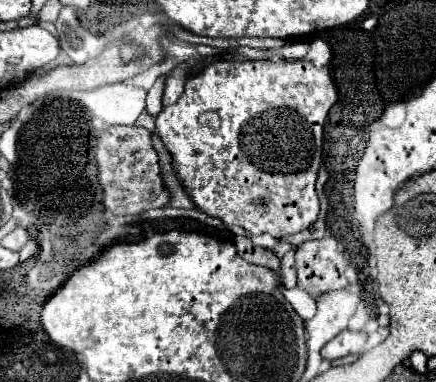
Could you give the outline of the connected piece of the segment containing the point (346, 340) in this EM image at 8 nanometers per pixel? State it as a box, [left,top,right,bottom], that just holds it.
[321,330,367,360]

